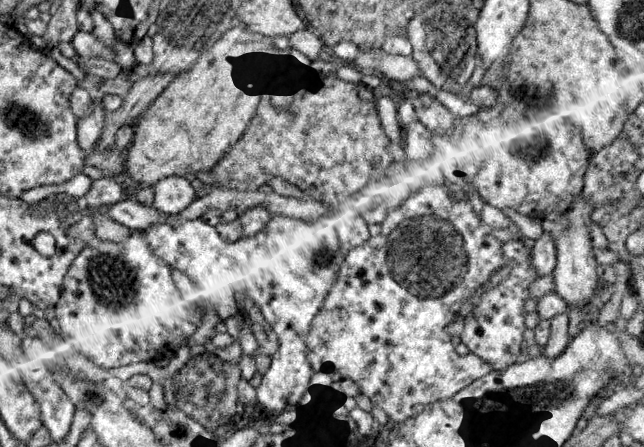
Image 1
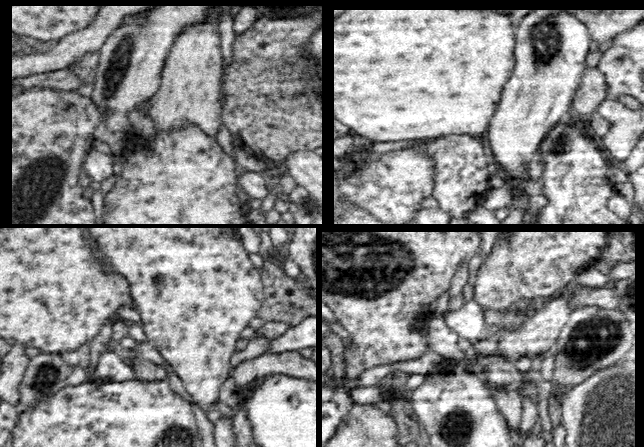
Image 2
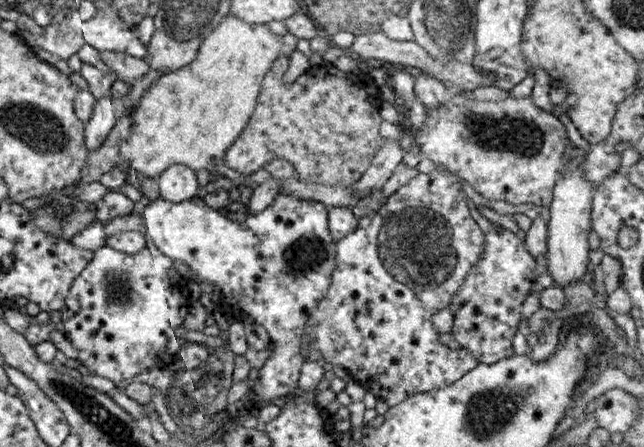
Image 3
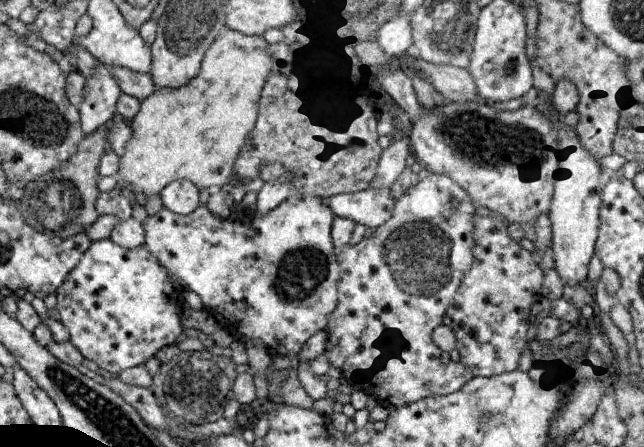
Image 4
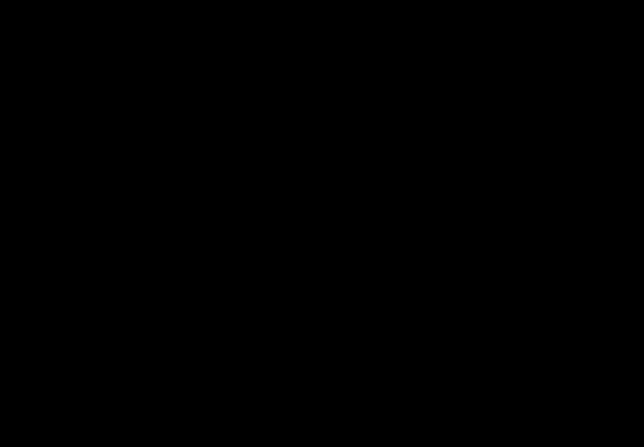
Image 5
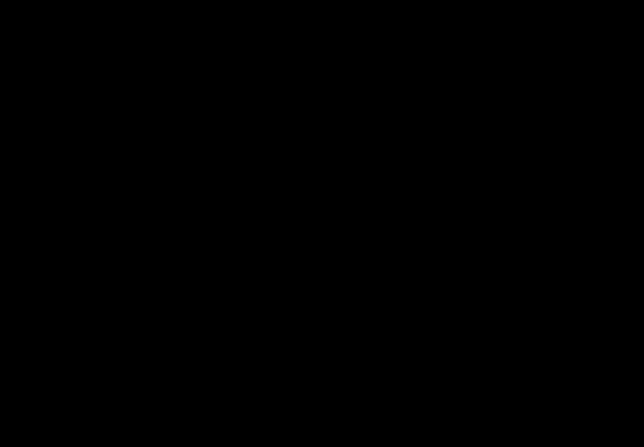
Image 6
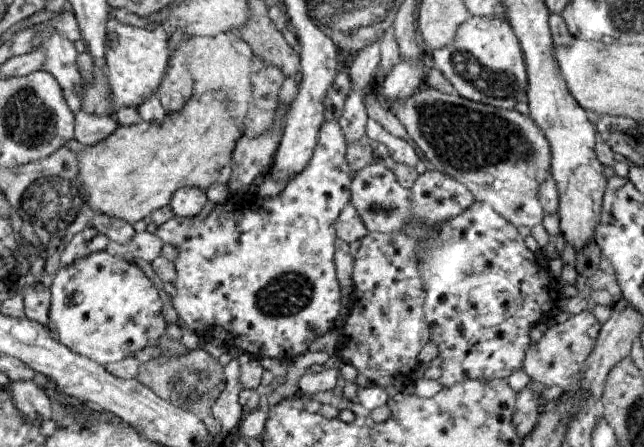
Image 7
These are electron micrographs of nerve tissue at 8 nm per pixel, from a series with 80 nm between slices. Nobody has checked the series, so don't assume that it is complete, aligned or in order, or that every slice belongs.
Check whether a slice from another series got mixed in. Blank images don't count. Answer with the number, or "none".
2

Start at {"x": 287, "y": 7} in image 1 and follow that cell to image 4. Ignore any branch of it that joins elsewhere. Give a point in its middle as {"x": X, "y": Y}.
{"x": 265, "y": 5}

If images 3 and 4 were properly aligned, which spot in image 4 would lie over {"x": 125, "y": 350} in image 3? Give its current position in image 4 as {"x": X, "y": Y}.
{"x": 122, "y": 339}

